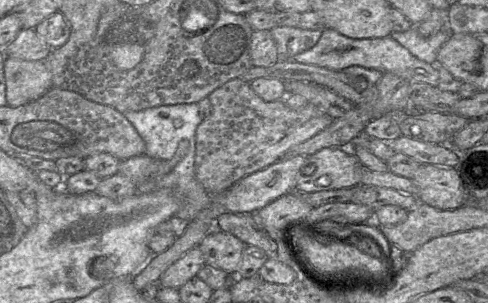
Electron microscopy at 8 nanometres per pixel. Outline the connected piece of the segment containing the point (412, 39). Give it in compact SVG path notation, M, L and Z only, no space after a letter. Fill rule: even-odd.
M413 24L409 30L392 32L390 36L419 60L437 64L438 51L451 33L448 29L443 29L430 37L423 37L417 31L417 27L417 25Z

